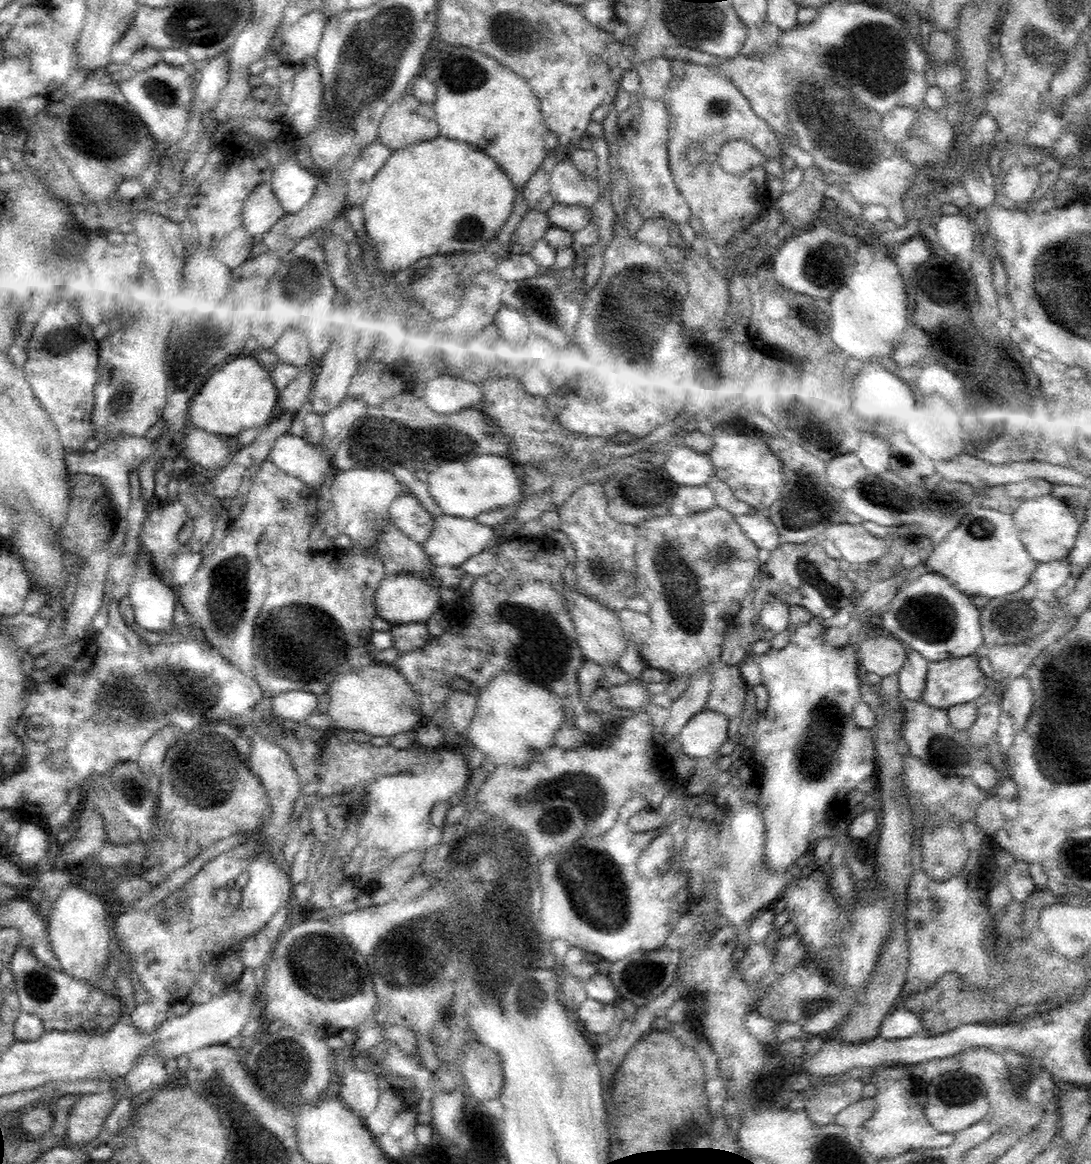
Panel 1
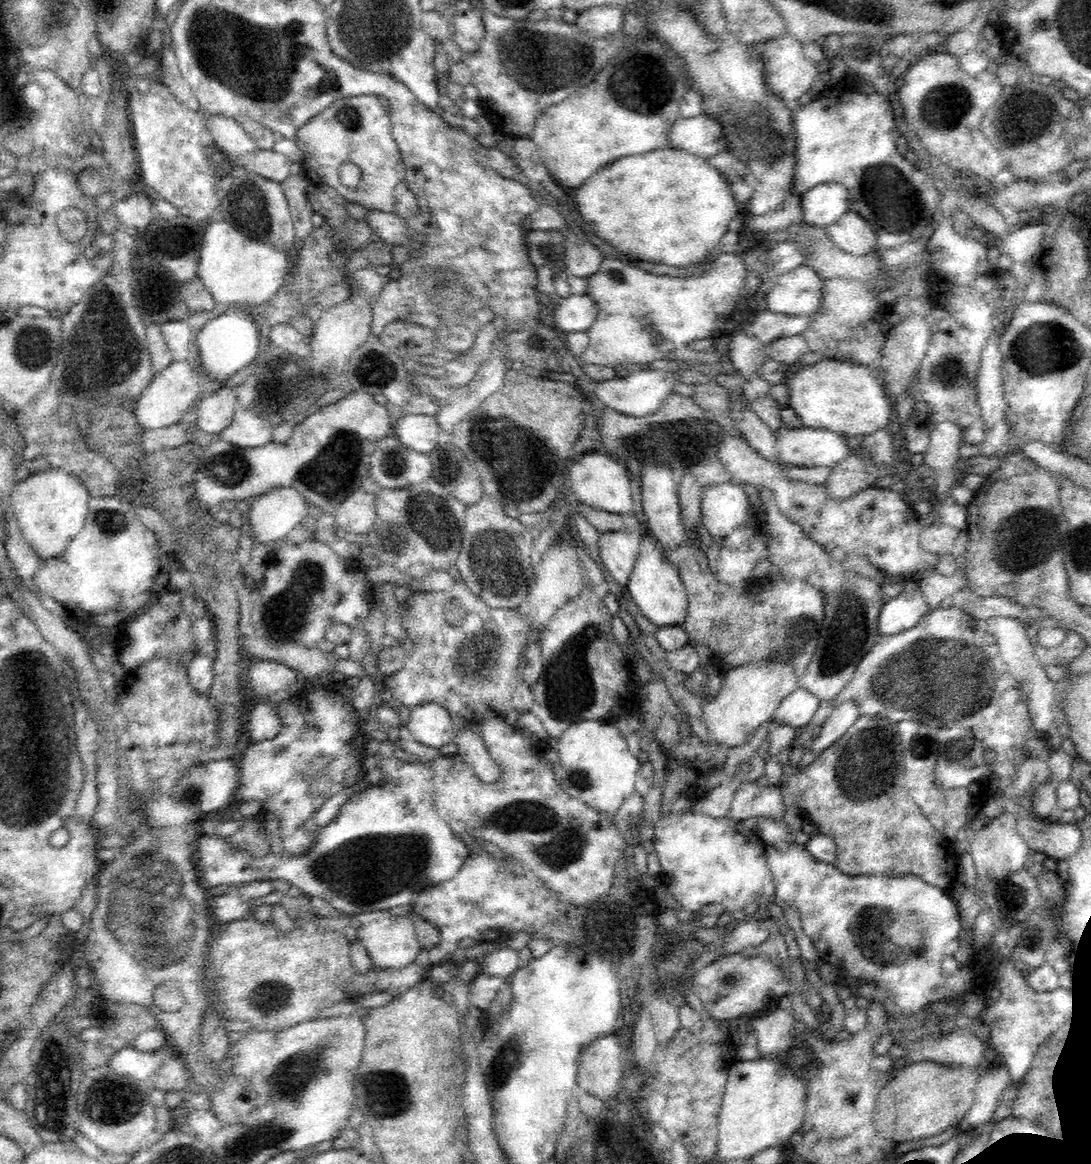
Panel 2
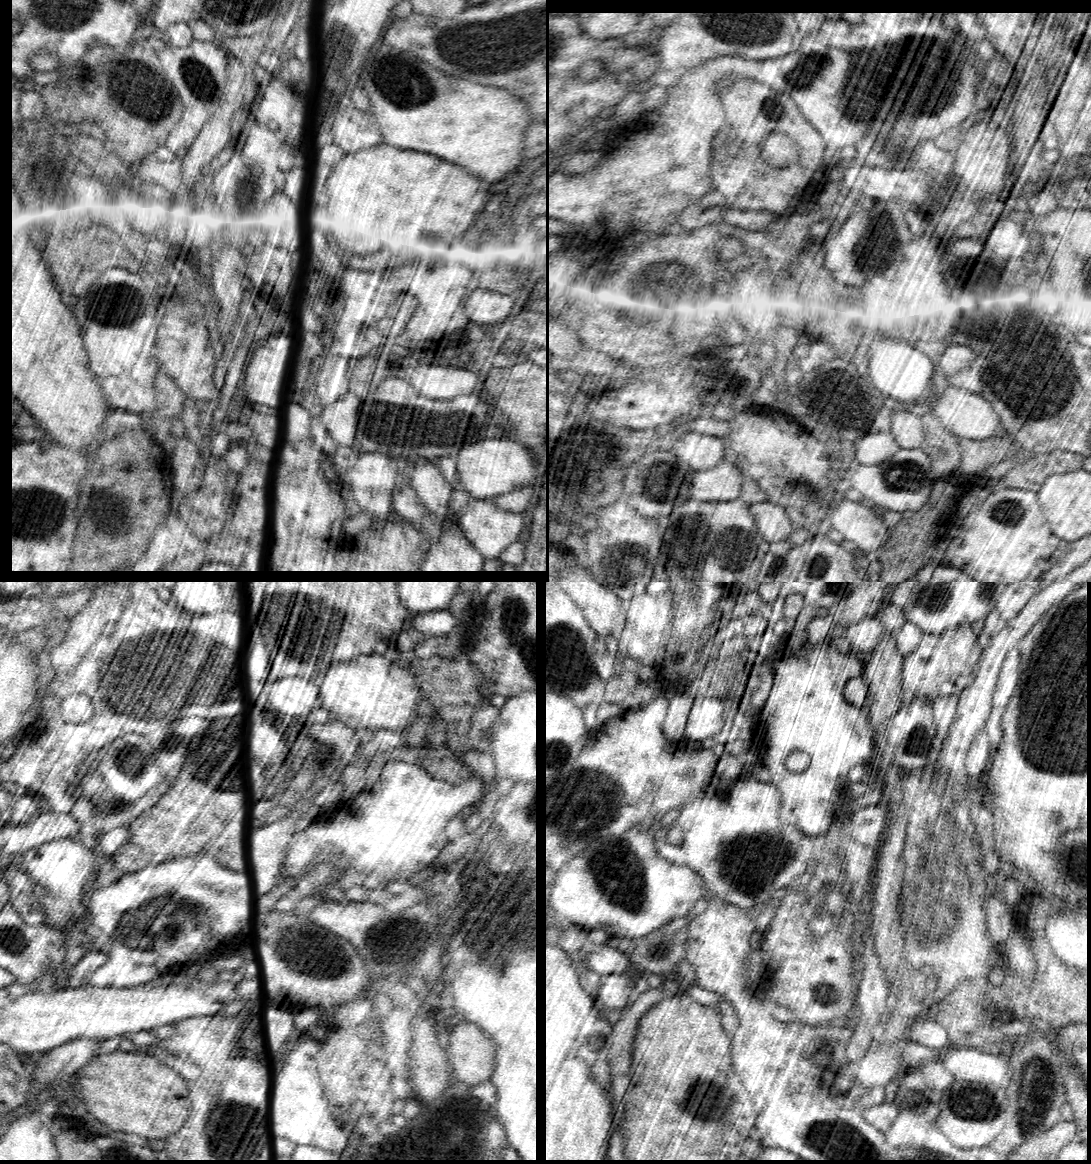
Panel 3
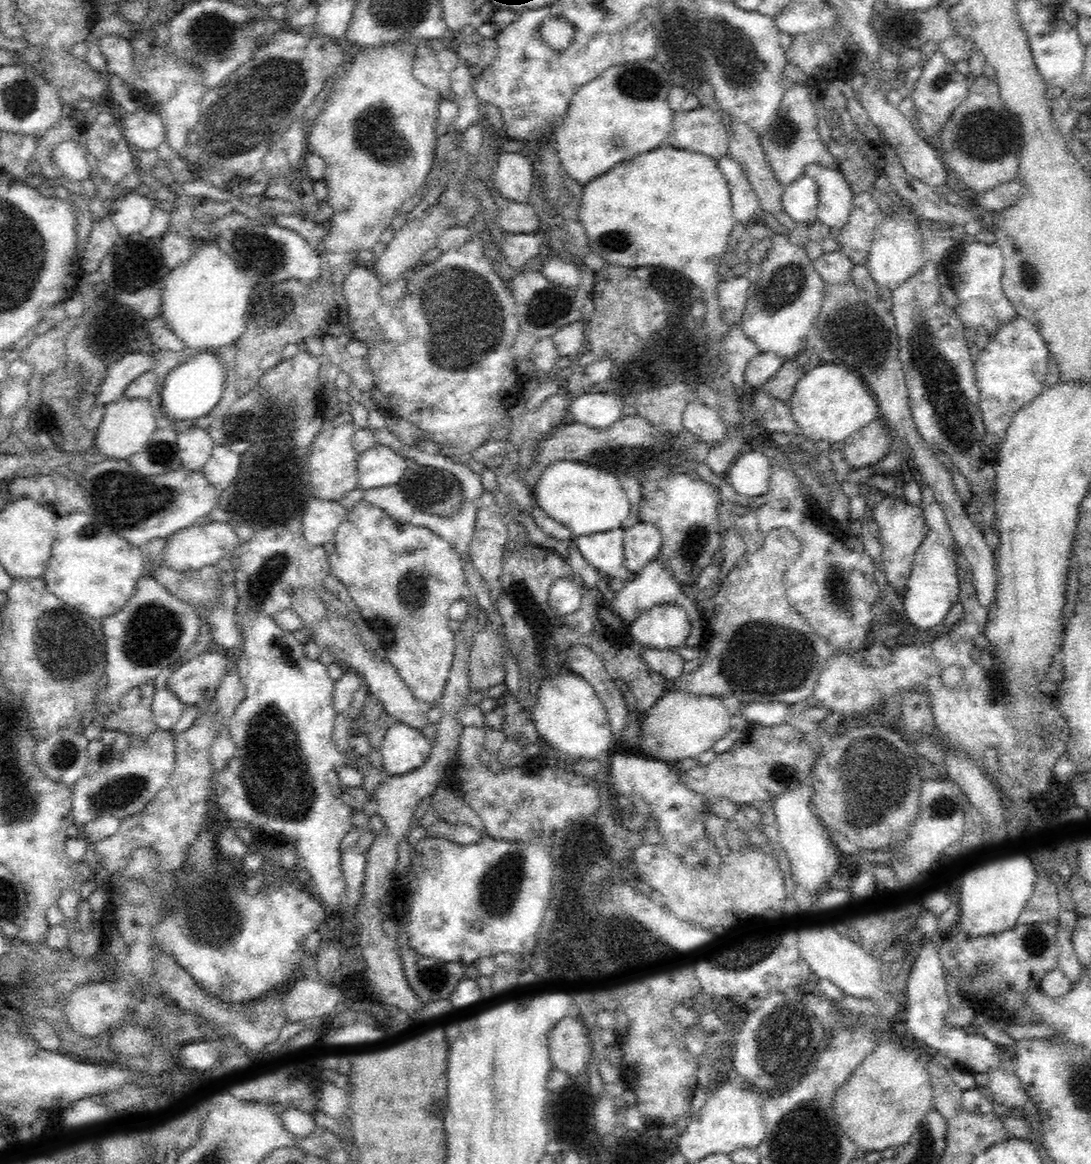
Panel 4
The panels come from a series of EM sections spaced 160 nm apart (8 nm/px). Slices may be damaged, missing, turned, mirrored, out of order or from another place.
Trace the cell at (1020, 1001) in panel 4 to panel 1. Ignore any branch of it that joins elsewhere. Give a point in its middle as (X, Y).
(61, 1004)

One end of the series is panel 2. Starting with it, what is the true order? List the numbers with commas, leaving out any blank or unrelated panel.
2, 3, 1, 4

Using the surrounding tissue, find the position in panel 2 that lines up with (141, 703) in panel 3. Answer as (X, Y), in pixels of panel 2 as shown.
(951, 705)

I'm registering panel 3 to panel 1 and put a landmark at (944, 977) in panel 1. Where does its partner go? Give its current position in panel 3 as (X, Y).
(954, 986)

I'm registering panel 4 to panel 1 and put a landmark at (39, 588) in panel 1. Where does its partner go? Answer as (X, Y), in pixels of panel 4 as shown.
(1036, 587)

